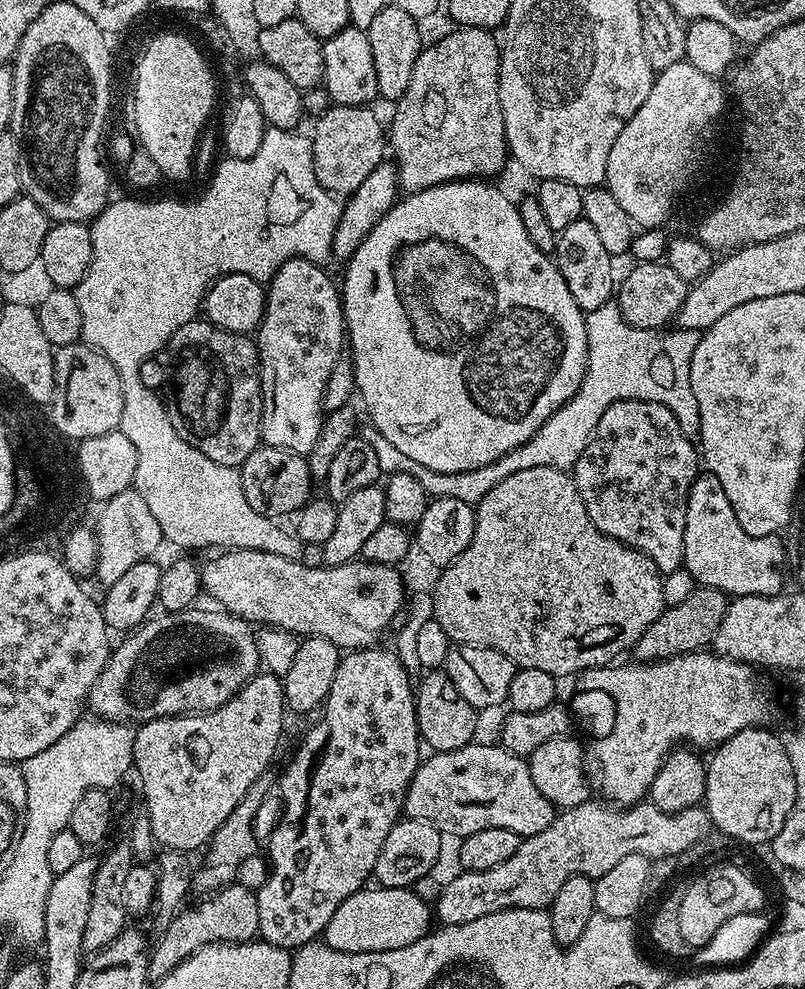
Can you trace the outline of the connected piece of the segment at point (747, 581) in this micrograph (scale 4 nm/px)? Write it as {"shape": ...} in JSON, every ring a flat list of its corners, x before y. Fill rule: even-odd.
{"shape":[[704,470,688,491,686,530,684,531,684,567,695,583,705,588,717,588,729,597,775,596,784,584,784,544,779,535,751,536,740,524,722,482]]}

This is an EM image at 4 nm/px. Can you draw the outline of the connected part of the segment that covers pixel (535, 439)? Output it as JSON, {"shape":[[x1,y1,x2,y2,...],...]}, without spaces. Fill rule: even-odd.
{"shape":[[609,302,603,304,598,310,587,313,584,321,586,322,586,338,588,339,588,361,582,382,574,394,561,406,557,412,550,414,543,426,538,429,533,436,522,446,510,450,510,454,504,454,494,462,486,466,478,466,478,470,462,470,461,472,435,472,402,454,402,450,394,450,394,442,382,438,382,434,370,422,364,422,359,425,358,434,374,450,378,457,378,466,381,473,391,474,393,472,405,472,422,485,422,490,428,492,432,498,459,498,461,502,470,505,478,505,498,482,503,482,505,478,510,478,510,474,518,474,518,470,530,470,534,466,550,466,551,468,563,468,565,470,575,469,578,458,582,450,588,444,588,439,594,434,602,414,609,406,619,400,649,400,658,402,666,406,678,418,678,426,682,426,682,434,686,438,695,441,700,435,700,415,698,414,698,398,694,398,694,390,690,390,690,358,700,341,700,333,685,328,676,328,664,340,664,332,650,328,635,328,617,314,618,309,615,303]]}

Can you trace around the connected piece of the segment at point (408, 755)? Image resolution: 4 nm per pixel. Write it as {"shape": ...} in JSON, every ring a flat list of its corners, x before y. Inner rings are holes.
{"shape":[[361,646,355,650,348,650,341,655,338,674,334,674,334,686,330,686,330,694,325,698,322,705,324,717,305,734,292,756,292,761,284,768,280,776,280,796,284,799,284,813,276,824,276,829,268,836,268,854,266,863,270,871,265,878,265,884,255,891,258,898,258,936,268,944,279,948,295,950,303,944,313,943,323,933,324,928,334,918,334,910,350,898,350,894,360,891,369,883,370,877,376,871,378,854,382,850,382,842,386,842,386,834,401,819,406,790,416,773,416,767,422,759,420,754,420,731,416,721,416,694,413,681,408,681,410,674,404,668,404,663,391,647,388,648,367,648]]}

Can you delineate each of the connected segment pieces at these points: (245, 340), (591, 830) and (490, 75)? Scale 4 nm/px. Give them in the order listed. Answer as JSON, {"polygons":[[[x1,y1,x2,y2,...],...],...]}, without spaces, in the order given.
{"polygons":[[[197,318,186,322,186,326,178,326,167,342,162,359,172,364,172,401,169,399,166,407,174,430,178,430,178,434,190,442,190,446,206,454,210,462,239,469,262,444,260,423,266,410,266,392,260,389,262,365,255,339,242,332,222,330,206,318]],[[590,798,573,808,565,808,542,830,542,834,523,837,514,850,514,855,506,858,502,866,490,866,490,870,478,870,477,872,461,871,440,892,436,904,434,900,434,912,441,920,441,925,451,926,474,922,474,918,486,918,486,914,494,914,498,910,507,908,542,908,547,909,554,902,554,894,562,890,562,886,575,876,598,877,606,874,617,862,622,862,626,854,642,854,653,861,663,860,669,855,668,848,664,844,656,844,656,819,658,813,650,802,641,802,628,807,613,806,611,803,599,804,596,798]],[[457,27,455,31,442,41,435,41,427,46,421,47,418,54,418,62,414,62,414,74,410,78,410,86,406,86,406,94,402,94,402,98,395,101,394,108,396,113,392,116,392,128,390,124,390,152,394,157,396,165,396,176,400,180,400,188,405,193,411,194,421,192,430,186,438,186,439,184,448,184,452,180,470,180,473,178,492,178,495,172,500,172,504,168,504,163,509,163,510,153,508,143,506,142,506,134,504,133,504,123,502,122,502,106,500,105,500,49,498,43,491,31,487,28,465,28]]]}

